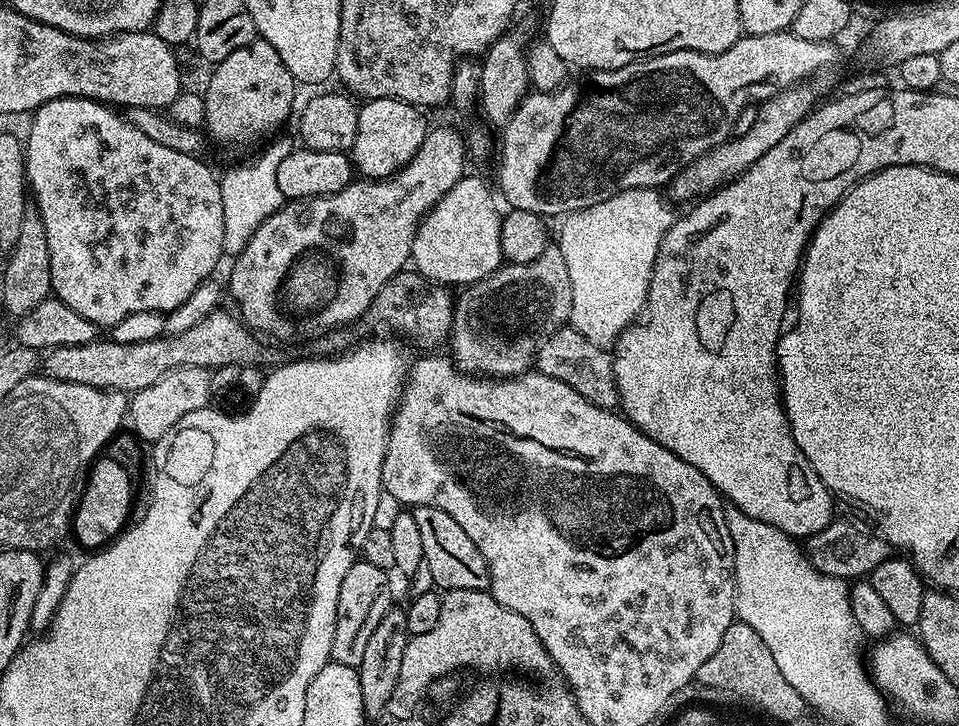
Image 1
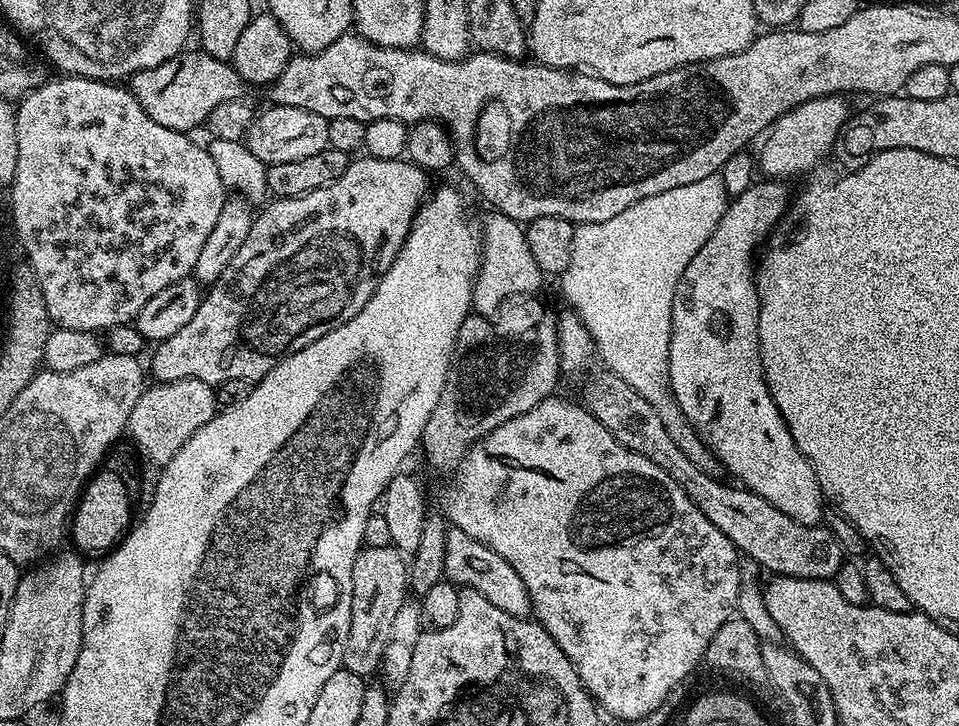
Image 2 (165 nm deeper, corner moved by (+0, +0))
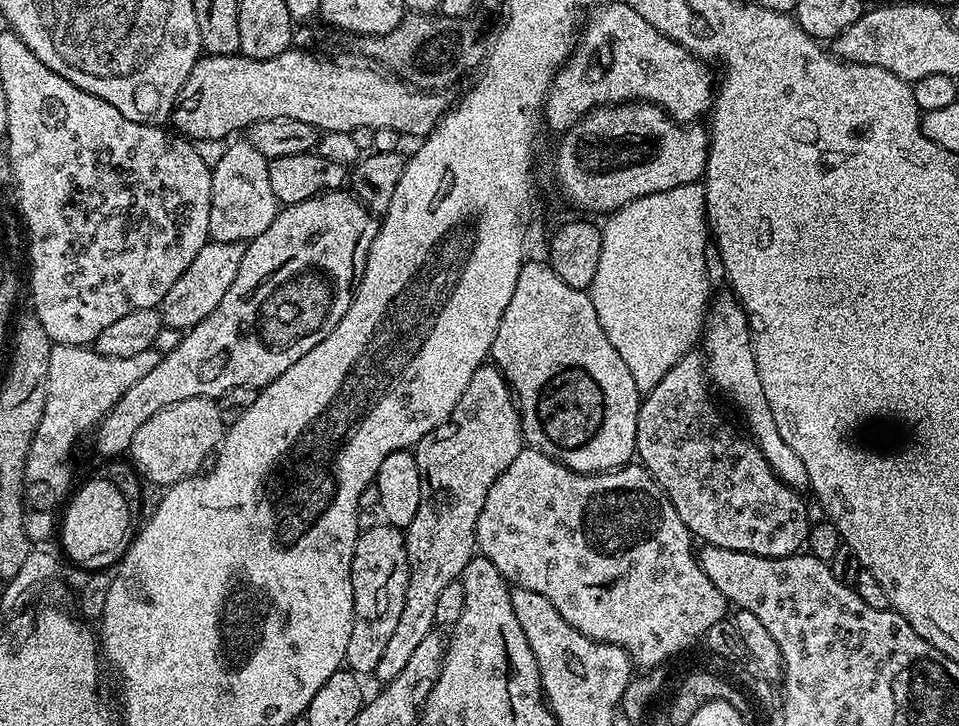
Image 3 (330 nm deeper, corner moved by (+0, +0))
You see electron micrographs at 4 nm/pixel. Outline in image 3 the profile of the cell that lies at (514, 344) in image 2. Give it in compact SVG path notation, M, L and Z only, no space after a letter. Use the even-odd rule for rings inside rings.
M491 362L474 370L474 378L470 378L466 390L462 390L462 398L458 398L458 406L454 406L450 420L430 430L414 449L420 501L414 522L410 522L404 532L408 551L406 602L402 602L398 626L386 642L386 650L374 673L380 682L398 678L422 638L437 627L434 610L441 591L459 581L466 562L470 562L477 551L476 523L478 514L482 514L486 494L526 447L516 398L500 369Z

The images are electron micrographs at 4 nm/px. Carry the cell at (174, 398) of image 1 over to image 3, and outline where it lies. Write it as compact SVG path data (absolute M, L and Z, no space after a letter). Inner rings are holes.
M199 396L186 398L186 402L174 402L174 406L158 410L158 414L153 414L134 434L134 442L128 447L130 463L149 485L174 485L201 471L200 461L208 455L209 459L219 449L225 431L226 425L213 397Z

